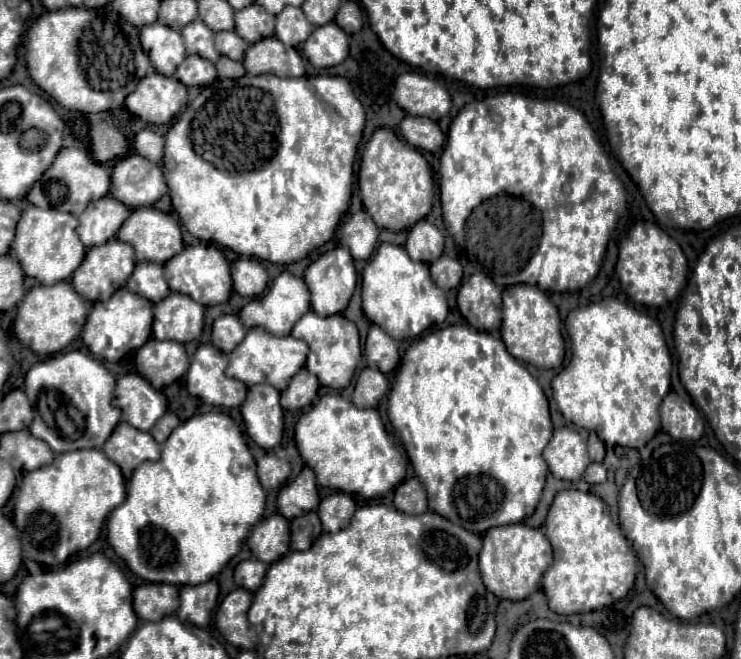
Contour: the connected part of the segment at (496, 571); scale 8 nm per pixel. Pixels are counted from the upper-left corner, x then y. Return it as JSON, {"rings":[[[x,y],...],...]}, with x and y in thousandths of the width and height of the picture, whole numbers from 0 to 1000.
{"rings":[[[686,795],[677,801],[661,801],[653,810],[653,832],[648,838],[648,871],[653,889],[669,907],[704,910],[729,892],[729,877],[745,856],[745,832],[740,816],[710,795]]]}

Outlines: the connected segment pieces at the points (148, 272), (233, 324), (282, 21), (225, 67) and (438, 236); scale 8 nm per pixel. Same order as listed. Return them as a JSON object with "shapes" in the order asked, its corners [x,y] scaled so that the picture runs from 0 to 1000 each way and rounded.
{"shapes":[[[[184,401],[170,437],[202,458],[213,458],[229,446],[227,428],[219,416],[219,401]]],[[[316,476],[297,480],[286,495],[286,522],[300,534],[313,534],[332,510],[332,498]]],[[[386,9],[375,24],[372,24],[372,58],[381,61],[386,70],[402,70],[408,67],[424,39],[413,30],[410,18],[397,9]]],[[[297,85],[297,91],[291,94],[291,103],[294,103],[294,115],[300,118],[327,118],[332,112],[327,94],[310,91],[305,85]]],[[[567,334],[551,355],[548,382],[556,395],[586,398],[599,382],[599,358],[586,340],[580,340],[578,334]]]]}

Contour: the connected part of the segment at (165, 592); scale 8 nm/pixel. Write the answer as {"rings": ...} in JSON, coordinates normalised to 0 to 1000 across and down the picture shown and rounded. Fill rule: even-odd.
{"rings":[[[192,886],[181,895],[181,926],[194,944],[232,935],[238,932],[240,920],[240,892],[232,886]]]}

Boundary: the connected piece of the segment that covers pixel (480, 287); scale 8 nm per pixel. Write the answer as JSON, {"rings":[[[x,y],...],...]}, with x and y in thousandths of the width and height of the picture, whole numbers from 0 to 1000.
{"rings":[[[637,416],[618,440],[618,467],[642,501],[672,501],[677,492],[677,440],[653,416]]]}

